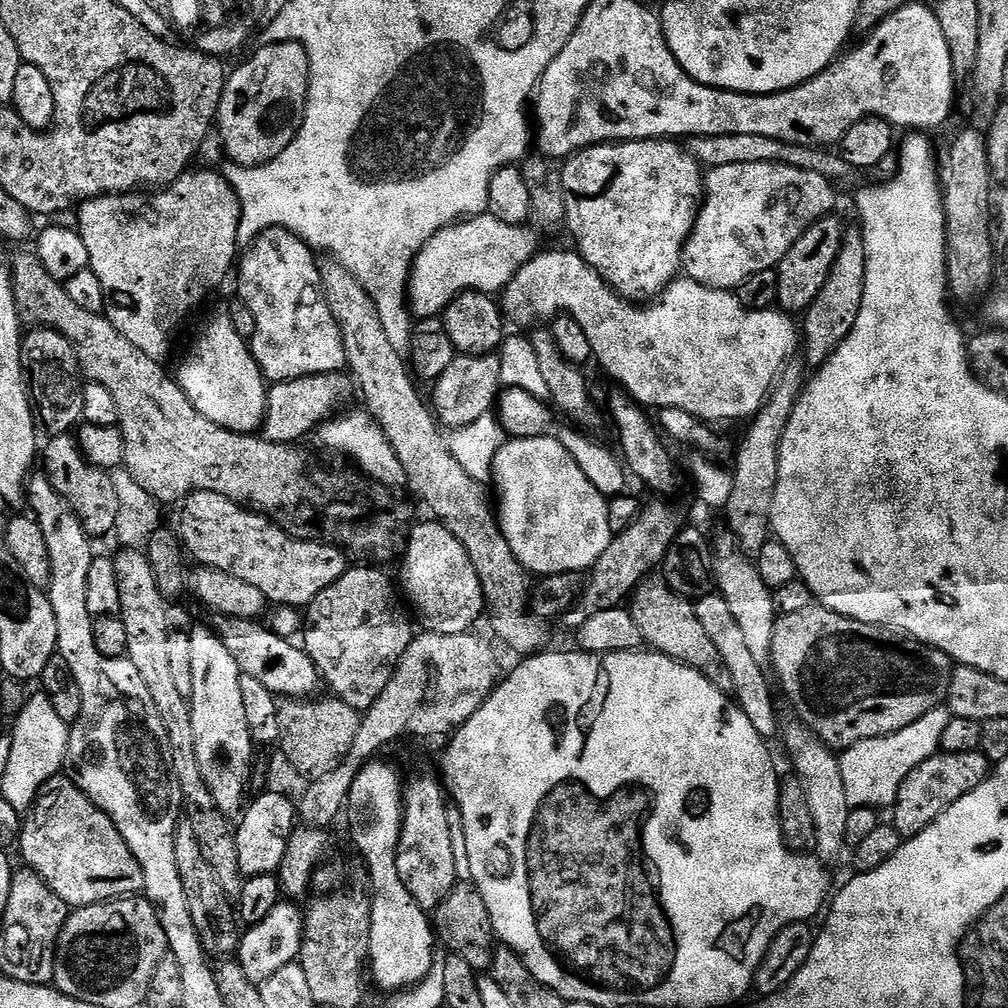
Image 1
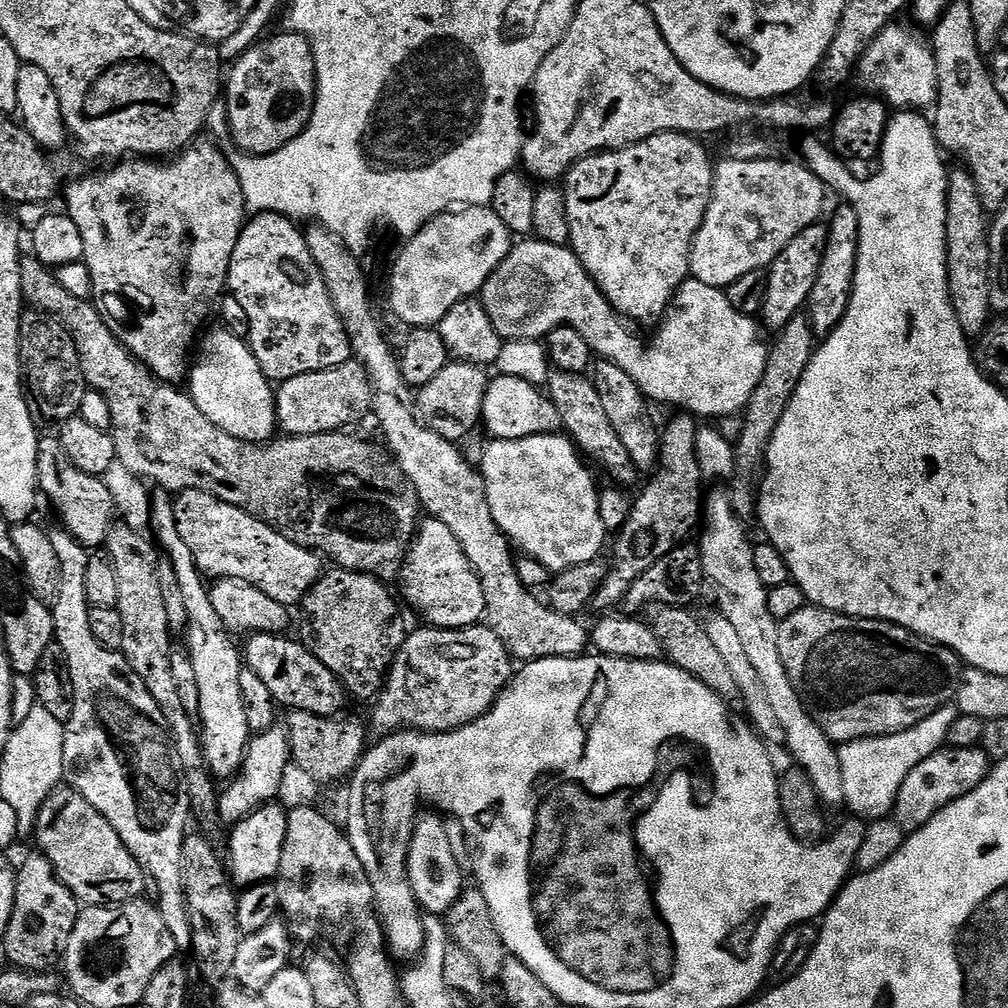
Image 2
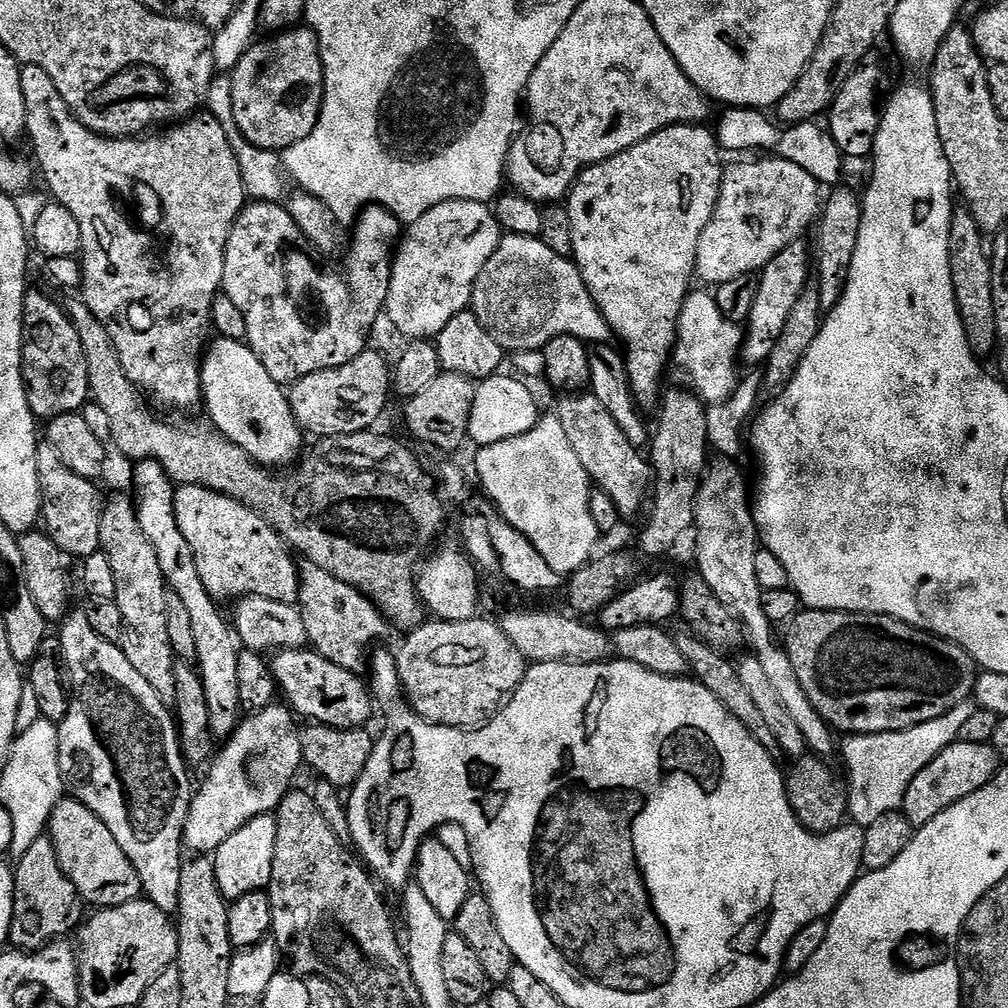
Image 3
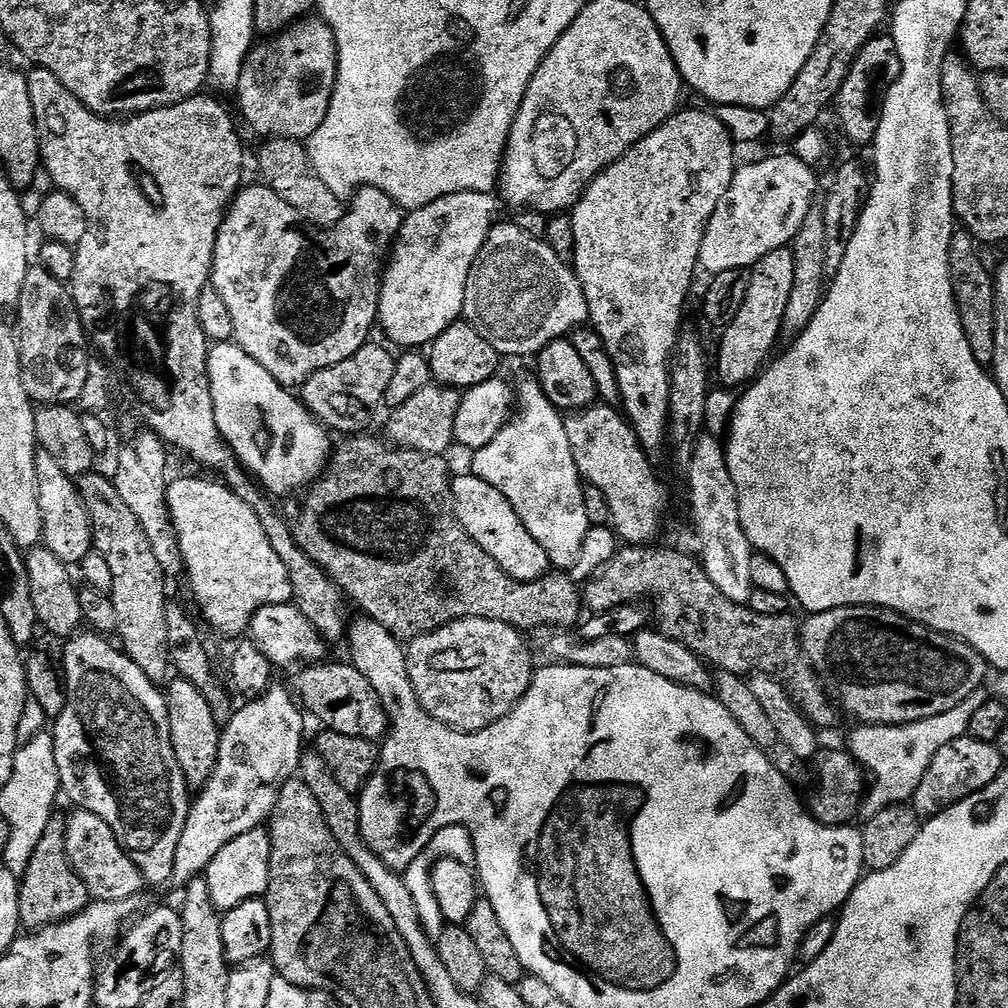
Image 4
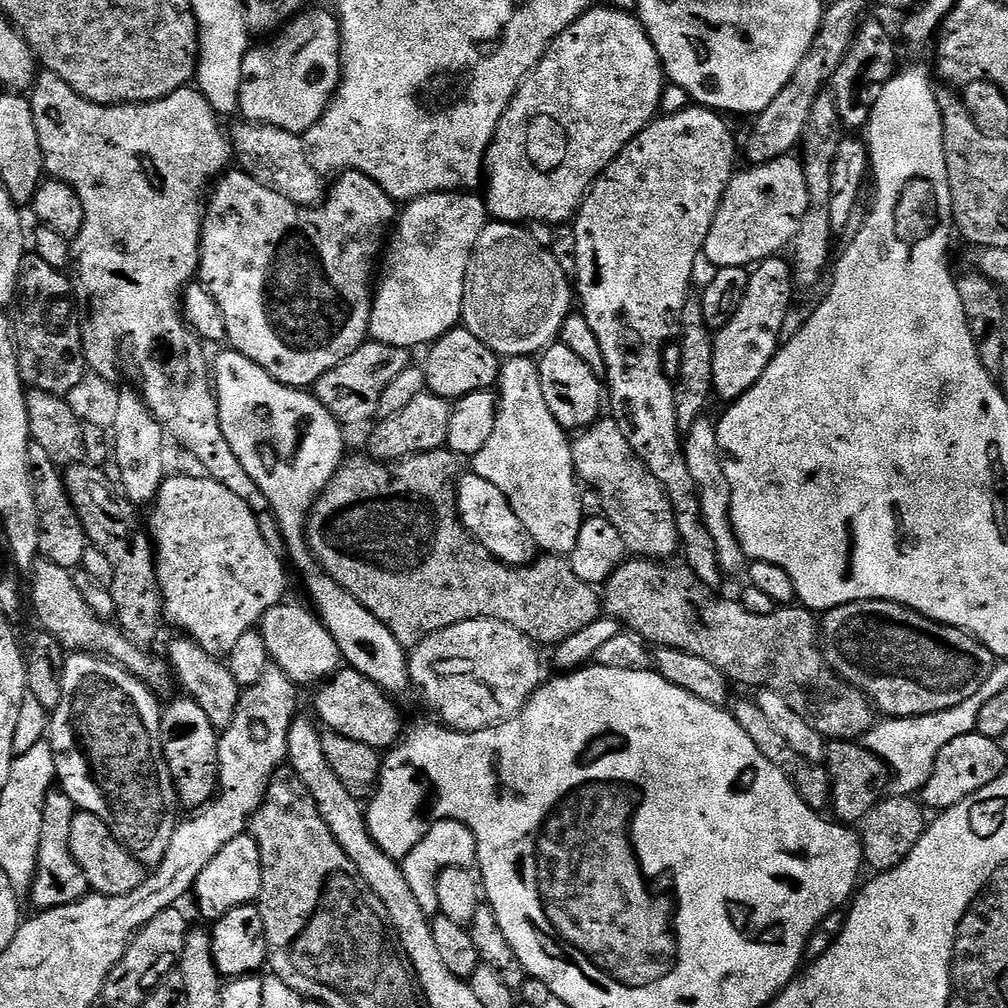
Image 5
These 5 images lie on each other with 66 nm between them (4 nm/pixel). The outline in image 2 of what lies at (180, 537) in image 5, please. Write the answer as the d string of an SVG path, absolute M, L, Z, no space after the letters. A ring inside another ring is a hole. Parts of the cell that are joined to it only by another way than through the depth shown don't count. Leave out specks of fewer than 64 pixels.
M186 490L175 497L176 529L182 534L186 546L194 554L194 562L200 567L205 577L216 580L238 579L250 582L262 594L270 594L274 602L282 602L289 606L296 606L303 601L304 595L309 592L320 580L326 564L319 552L298 546L290 542L290 538L282 538L278 530L274 530L266 522L254 518L238 506L230 506L218 498L198 490Z

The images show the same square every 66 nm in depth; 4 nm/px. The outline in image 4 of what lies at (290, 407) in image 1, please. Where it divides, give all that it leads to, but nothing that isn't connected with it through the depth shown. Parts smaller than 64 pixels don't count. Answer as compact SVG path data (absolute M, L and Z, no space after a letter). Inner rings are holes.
M363 344L346 362L338 362L332 368L318 370L302 385L302 399L314 419L333 433L356 434L372 420L379 408L385 407L386 386L394 374L397 357L391 356L380 344Z

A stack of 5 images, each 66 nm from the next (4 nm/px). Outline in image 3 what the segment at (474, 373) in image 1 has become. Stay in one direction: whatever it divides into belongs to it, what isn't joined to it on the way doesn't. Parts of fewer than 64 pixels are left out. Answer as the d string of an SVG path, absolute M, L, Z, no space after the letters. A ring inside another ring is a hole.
M441 371L428 389L414 394L414 398L403 405L404 424L408 427L409 434L440 452L458 451L469 439L468 423L476 387L473 381L467 380L462 374Z

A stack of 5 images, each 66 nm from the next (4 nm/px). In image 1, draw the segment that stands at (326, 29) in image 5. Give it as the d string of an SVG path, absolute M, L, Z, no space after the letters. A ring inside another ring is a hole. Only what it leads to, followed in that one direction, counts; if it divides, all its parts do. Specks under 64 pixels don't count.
M294 42L261 43L245 64L227 73L215 127L231 163L257 168L282 154L304 121L310 62L306 50Z

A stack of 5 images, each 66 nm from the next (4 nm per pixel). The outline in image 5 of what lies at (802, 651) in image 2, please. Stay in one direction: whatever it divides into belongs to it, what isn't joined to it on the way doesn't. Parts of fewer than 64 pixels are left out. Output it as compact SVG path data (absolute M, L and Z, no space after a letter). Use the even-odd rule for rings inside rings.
M859 600L858 602L850 602L843 604L837 608L831 608L829 612L823 613L822 616L822 647L824 650L824 658L828 661L832 671L837 676L847 677L848 664L852 668L865 668L868 671L868 680L872 683L872 692L870 699L877 713L883 714L888 718L899 718L901 716L925 716L926 714L934 714L942 710L950 710L950 706L958 706L962 702L966 702L966 698L971 698L974 694L978 694L982 682L986 682L986 678L990 678L990 674L996 669L998 663L996 655L986 647L980 640L975 640L969 632L964 632L961 628L954 626L946 626L934 622L930 618L926 618L922 614L918 614L912 608L902 606L898 602L890 602L889 600Z

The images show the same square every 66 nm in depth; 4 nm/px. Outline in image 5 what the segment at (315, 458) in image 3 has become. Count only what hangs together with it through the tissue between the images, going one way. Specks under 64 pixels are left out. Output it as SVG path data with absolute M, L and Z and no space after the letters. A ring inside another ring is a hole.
M449 450L419 452L416 456L407 456L404 460L395 462L381 462L372 459L367 454L361 454L361 456L349 455L341 464L340 469L336 471L335 478L316 497L316 502L312 506L312 514L308 517L308 546L311 548L312 555L319 567L328 576L334 578L334 582L338 582L338 586L342 586L351 596L358 598L358 602L362 602L362 606L366 606L366 610L370 610L370 614L374 614L374 618L378 618L378 622L386 625L390 630L390 634L394 634L394 638L398 638L398 642L405 650L415 648L430 634L454 626L463 620L501 620L503 624L514 626L514 630L529 636L537 645L545 646L544 644L549 644L549 646L555 646L562 643L566 638L570 638L570 634L578 634L578 630L582 630L582 626L590 626L590 622L601 619L601 593L593 585L587 584L578 578L572 569L572 565L565 557L544 554L524 567L512 567L496 560L467 531L460 520L456 506L457 479L462 472L459 463L461 464L461 461L457 455Z

